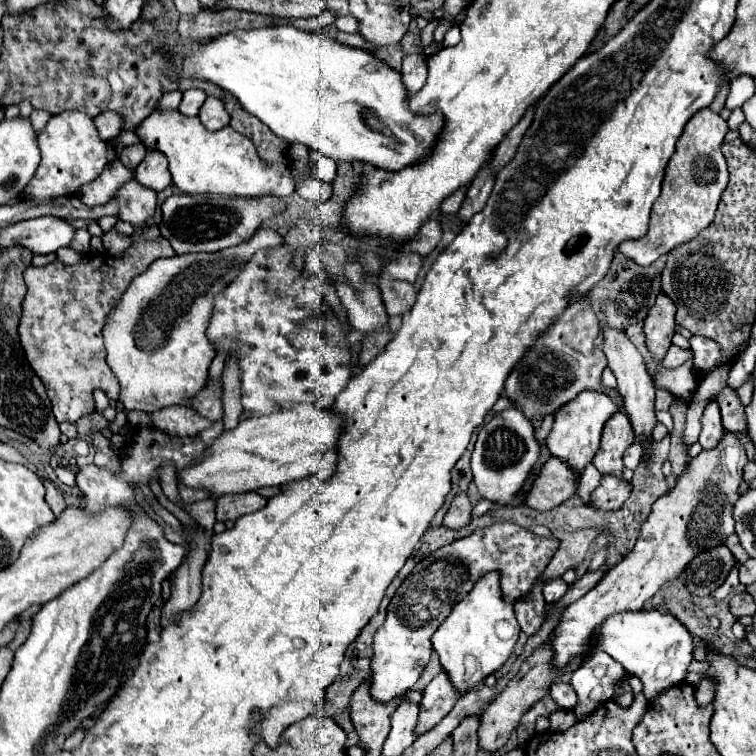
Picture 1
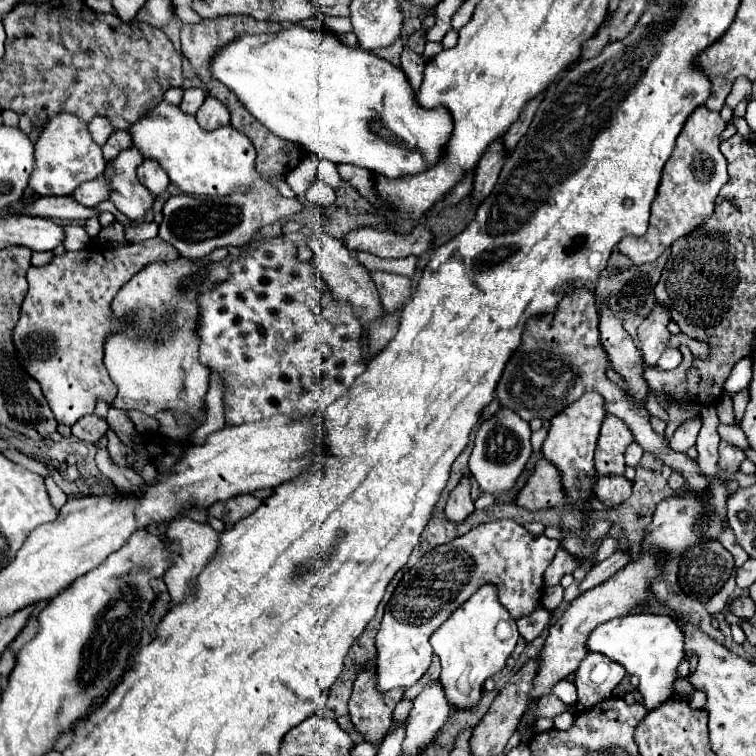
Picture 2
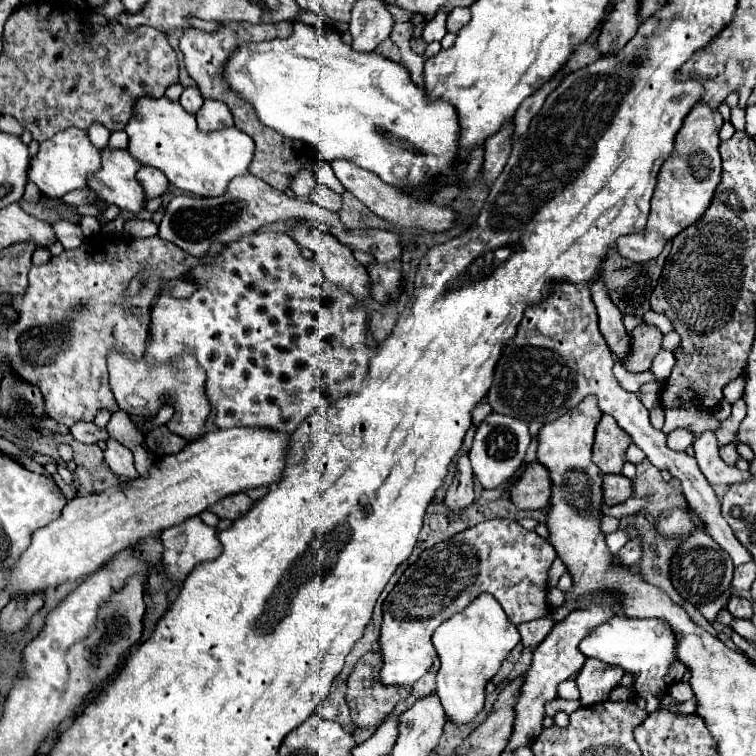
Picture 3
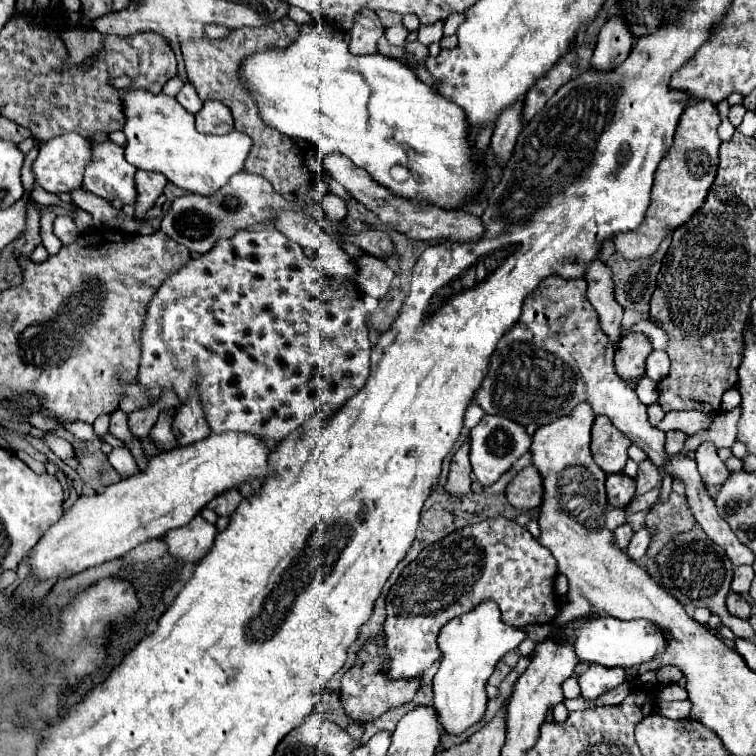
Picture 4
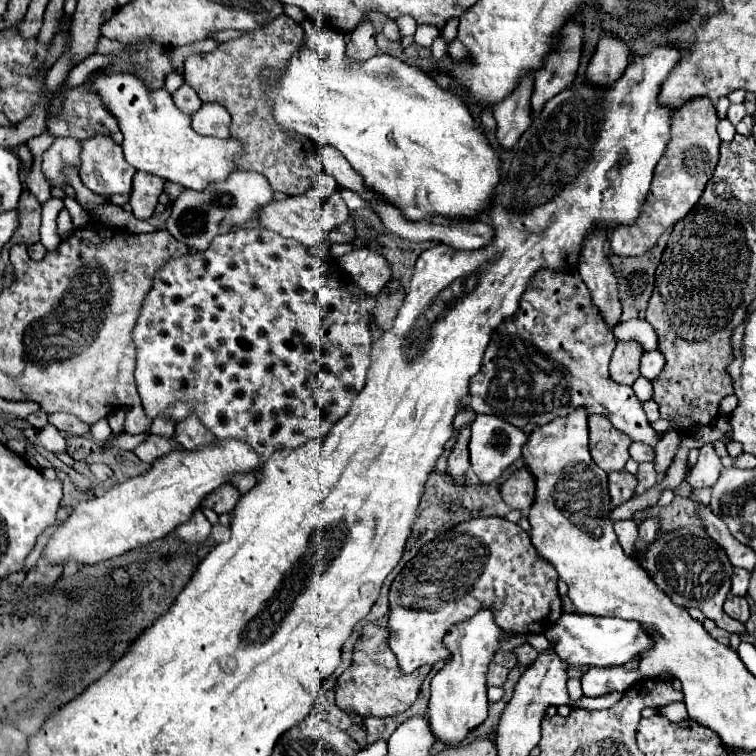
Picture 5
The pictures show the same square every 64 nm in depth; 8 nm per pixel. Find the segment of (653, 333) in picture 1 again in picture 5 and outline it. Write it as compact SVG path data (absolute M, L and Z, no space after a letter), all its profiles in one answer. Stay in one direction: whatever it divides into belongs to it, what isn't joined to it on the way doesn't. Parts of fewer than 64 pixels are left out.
M636 340L618 342L610 360L610 376L618 384L632 386L636 378L640 378L640 358L644 348Z

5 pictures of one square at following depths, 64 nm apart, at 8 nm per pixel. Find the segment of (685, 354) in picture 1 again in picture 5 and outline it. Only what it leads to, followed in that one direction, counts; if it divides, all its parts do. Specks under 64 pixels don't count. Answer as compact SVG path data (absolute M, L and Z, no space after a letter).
M652 350L652 352L644 352L640 362L640 372L644 378L656 380L656 376L660 376L664 366L666 366L666 358L658 350Z

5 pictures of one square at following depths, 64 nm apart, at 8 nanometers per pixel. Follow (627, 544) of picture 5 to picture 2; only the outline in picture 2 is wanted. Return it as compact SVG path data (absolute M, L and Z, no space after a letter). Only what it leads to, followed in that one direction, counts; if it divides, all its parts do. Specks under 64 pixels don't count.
M606 538L606 540L602 540L600 542L600 546L598 546L598 552L596 552L596 564L598 562L602 562L602 560L606 560L614 550L616 550L616 540L614 538Z

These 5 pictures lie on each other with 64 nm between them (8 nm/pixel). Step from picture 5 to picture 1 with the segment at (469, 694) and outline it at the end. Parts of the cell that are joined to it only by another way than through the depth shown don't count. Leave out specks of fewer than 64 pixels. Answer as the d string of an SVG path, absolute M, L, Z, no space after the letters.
M488 572L474 584L464 600L452 608L450 616L432 636L432 646L438 652L440 664L448 672L452 684L460 692L468 692L476 688L476 684L480 684L488 674L502 668L514 650L518 634L520 626L514 614L514 602L506 602L502 598L500 574Z

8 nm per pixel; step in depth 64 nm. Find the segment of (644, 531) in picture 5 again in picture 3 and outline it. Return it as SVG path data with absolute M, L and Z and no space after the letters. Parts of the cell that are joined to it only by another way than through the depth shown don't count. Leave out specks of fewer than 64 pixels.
M630 540L626 542L626 546L616 554L616 566L618 568L632 568L636 566L640 560L640 540Z

